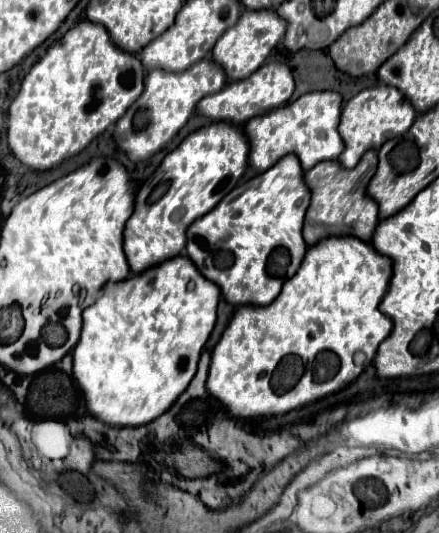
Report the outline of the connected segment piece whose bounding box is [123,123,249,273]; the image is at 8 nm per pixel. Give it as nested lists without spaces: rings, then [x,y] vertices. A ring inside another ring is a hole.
[[[213,123],[191,133],[171,151],[151,179],[135,195],[133,213],[125,225],[125,257],[133,273],[143,273],[185,249],[187,227],[209,213],[241,179],[247,169],[249,143],[243,131],[229,123]]]

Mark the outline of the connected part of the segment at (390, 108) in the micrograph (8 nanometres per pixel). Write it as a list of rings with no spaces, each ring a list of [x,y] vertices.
[[[377,85],[371,89],[363,89],[357,93],[353,99],[347,101],[343,113],[341,113],[341,123],[339,123],[339,133],[341,139],[345,141],[345,151],[339,157],[339,163],[345,169],[351,169],[359,163],[363,153],[369,149],[381,149],[383,143],[389,139],[403,135],[415,121],[415,109],[413,105],[401,95],[399,89],[389,87],[389,85]]]

